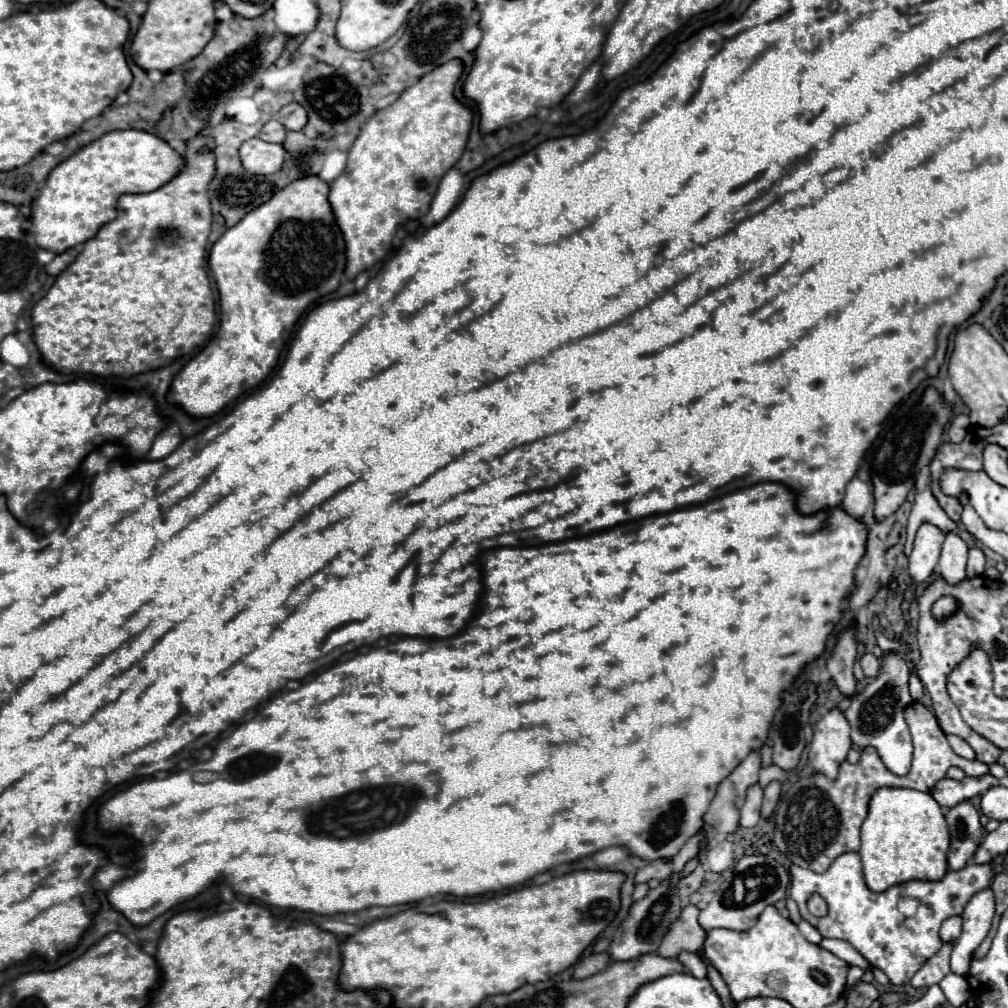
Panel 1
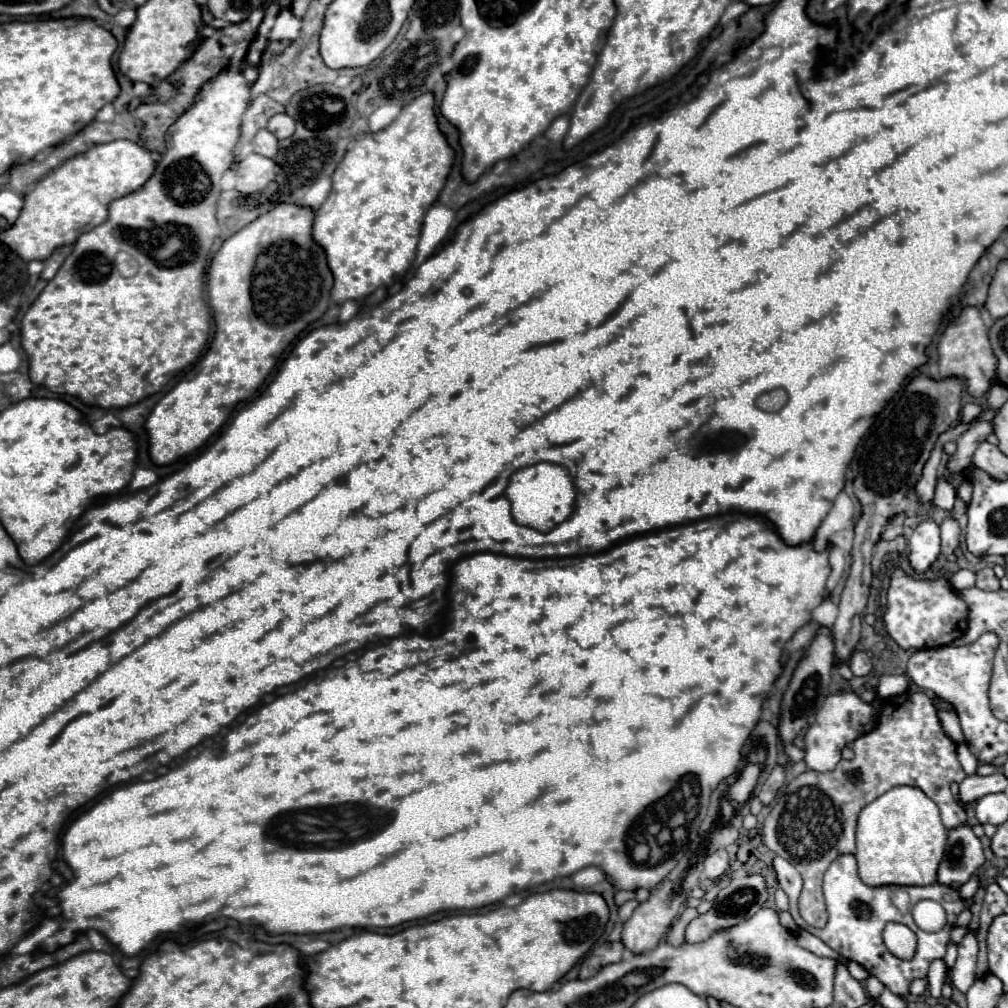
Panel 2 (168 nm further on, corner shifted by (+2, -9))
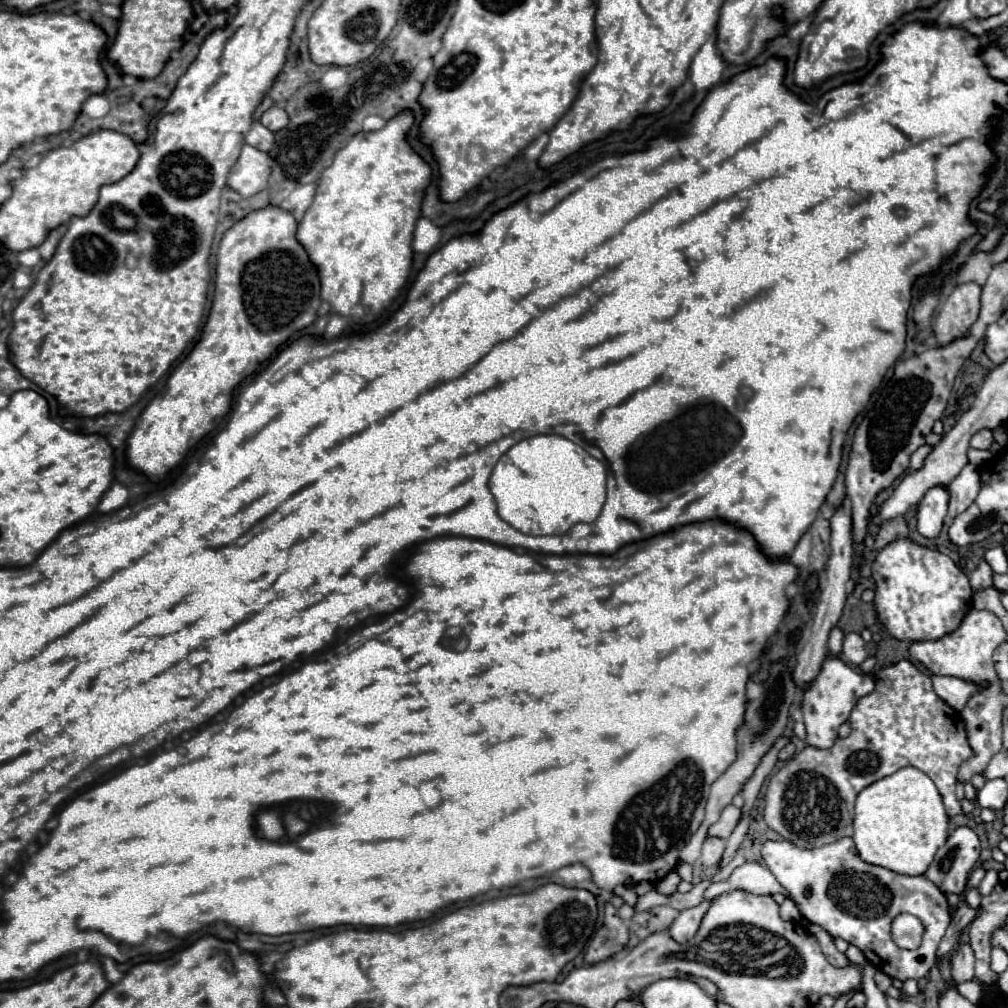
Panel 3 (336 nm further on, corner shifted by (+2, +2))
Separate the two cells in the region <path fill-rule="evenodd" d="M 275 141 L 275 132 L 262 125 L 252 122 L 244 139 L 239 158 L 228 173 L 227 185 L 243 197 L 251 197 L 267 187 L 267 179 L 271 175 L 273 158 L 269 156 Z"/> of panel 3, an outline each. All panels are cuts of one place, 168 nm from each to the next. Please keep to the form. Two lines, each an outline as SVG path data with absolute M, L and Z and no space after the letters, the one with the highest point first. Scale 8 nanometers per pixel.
M252 122L249 132L246 134L244 142L248 145L253 145L261 151L268 152L273 147L275 141L275 132L262 125L261 122Z
M244 143L239 158L228 173L227 185L243 197L251 197L267 187L271 175L273 158L269 152L261 151Z

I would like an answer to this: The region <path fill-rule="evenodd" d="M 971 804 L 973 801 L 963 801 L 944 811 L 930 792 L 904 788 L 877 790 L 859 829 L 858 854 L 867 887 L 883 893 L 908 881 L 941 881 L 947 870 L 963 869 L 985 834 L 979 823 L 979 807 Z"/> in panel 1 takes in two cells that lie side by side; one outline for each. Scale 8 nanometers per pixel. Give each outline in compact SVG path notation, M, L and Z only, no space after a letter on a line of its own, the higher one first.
M884 788L873 794L867 817L859 829L860 849L858 852L862 862L864 881L871 891L883 893L890 887L908 883L908 881L941 881L945 877L947 870L950 870L947 862L950 834L944 812L930 792Z
M963 801L944 812L949 828L950 846L947 862L950 870L963 869L972 860L975 850L984 838L985 830L980 822L980 810L973 801Z

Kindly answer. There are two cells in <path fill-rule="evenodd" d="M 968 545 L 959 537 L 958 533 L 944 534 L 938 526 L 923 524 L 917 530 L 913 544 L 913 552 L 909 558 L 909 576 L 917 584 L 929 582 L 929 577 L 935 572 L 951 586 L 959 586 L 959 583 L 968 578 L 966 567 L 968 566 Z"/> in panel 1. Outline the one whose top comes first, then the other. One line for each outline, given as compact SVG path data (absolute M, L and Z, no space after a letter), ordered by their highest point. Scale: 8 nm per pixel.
M923 524L917 530L913 544L913 552L909 558L909 576L917 584L929 582L939 561L946 534L938 526Z
M947 533L942 545L939 561L935 573L951 586L968 578L968 545L959 537L958 533Z

